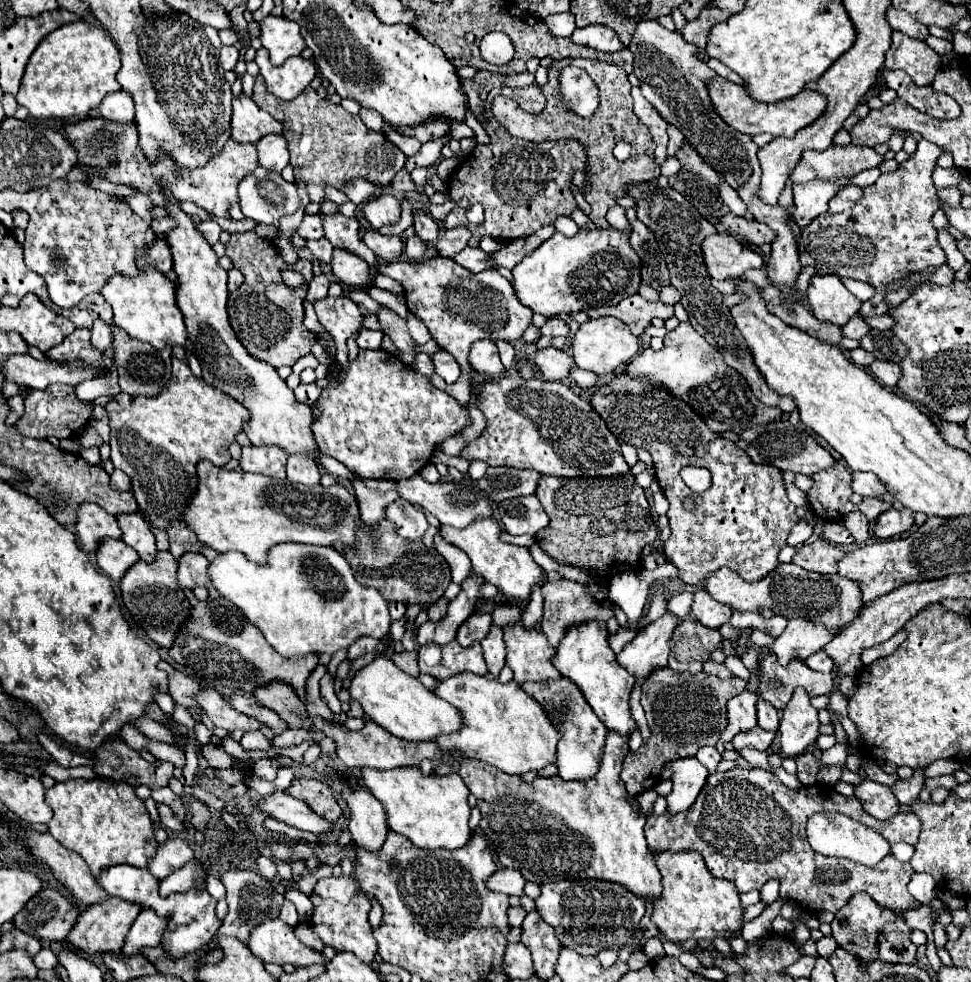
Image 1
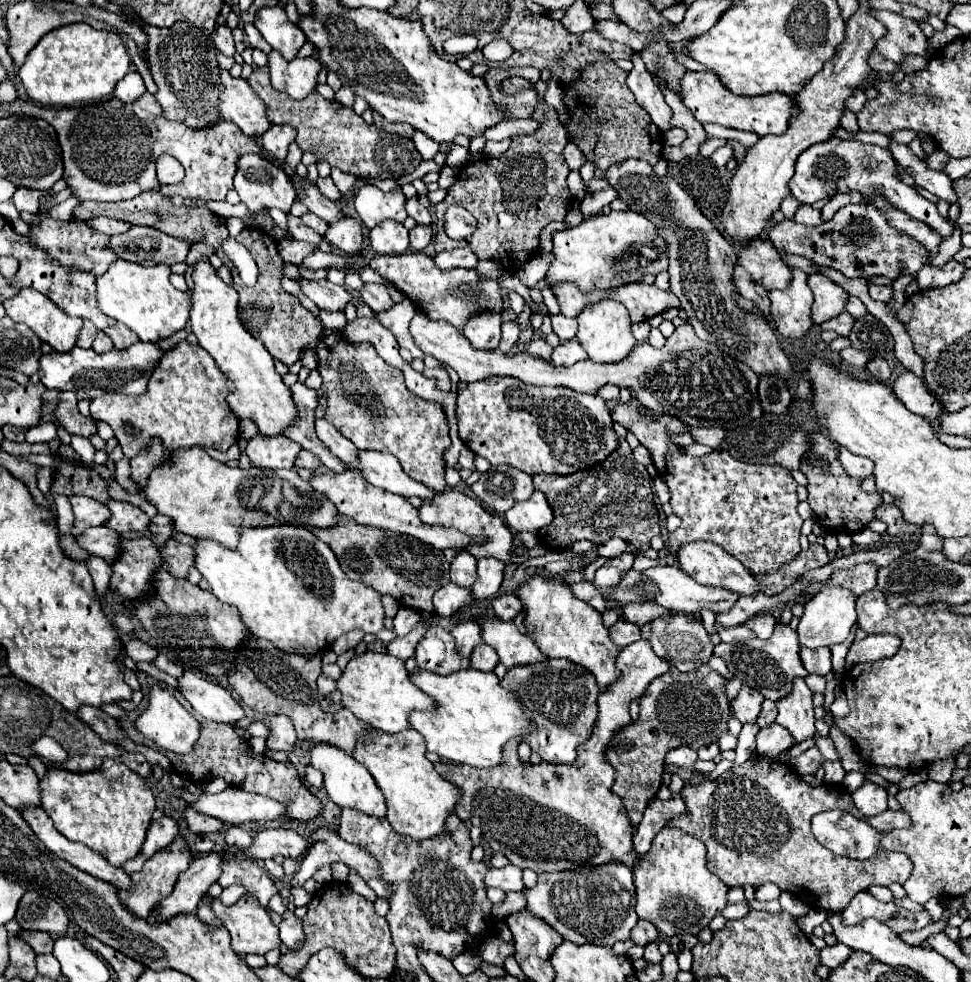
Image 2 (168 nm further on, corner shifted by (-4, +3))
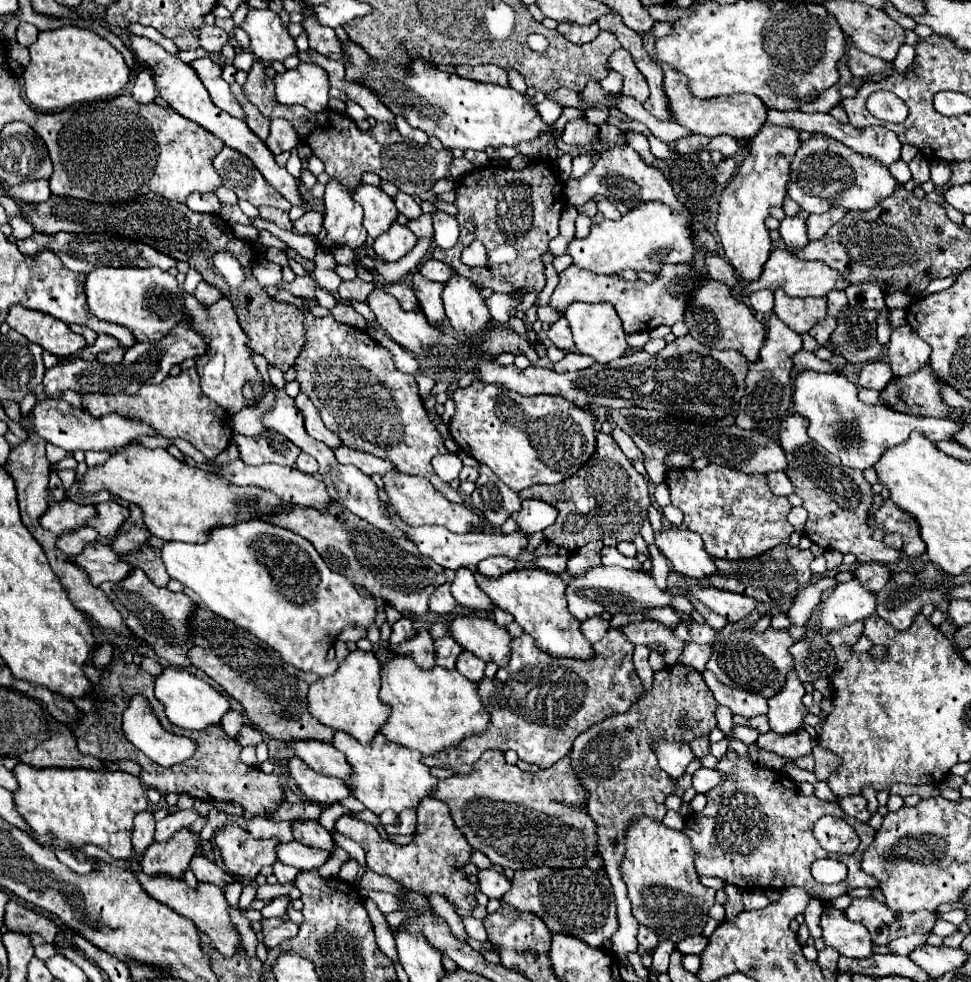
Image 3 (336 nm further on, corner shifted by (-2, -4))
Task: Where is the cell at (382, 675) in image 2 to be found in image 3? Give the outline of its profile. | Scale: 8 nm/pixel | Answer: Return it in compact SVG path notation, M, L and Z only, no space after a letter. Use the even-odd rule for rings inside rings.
M352 651L330 677L322 677L308 687L308 711L320 723L352 735L360 743L372 741L380 725L388 719L388 707L378 699L380 689L380 661L370 651Z

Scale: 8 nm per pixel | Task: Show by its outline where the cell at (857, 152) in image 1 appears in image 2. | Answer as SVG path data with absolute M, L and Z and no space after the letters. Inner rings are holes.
M832 138L830 142L814 144L814 146L810 146L810 150L804 150L798 156L794 168L796 168L796 172L794 172L792 180L788 182L788 186L790 186L792 196L804 204L814 204L826 196L834 196L834 194L850 192L850 190L858 190L864 196L882 192L894 206L898 206L900 210L908 212L914 218L930 224L942 238L950 238L954 232L954 226L938 214L936 204L922 198L912 186L908 186L896 178L896 174L898 174L896 162L894 162L894 158L890 158L890 152L886 148L880 148L874 144L864 144L856 138L850 138L850 140Z

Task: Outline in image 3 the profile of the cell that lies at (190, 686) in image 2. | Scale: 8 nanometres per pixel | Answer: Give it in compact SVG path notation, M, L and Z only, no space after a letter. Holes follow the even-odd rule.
M166 667L160 675L156 675L154 695L164 705L164 713L170 723L174 723L176 727L182 727L182 729L192 729L192 731L206 729L208 725L220 723L222 715L230 709L226 697L222 697L214 687L210 687L200 677L188 673L186 669Z

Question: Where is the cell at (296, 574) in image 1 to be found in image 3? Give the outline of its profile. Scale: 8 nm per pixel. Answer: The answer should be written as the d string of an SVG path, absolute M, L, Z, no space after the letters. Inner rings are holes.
M260 519L212 527L206 543L202 545L168 541L160 549L160 557L166 565L168 575L180 581L184 587L196 591L206 609L212 609L216 615L240 625L242 629L248 629L260 641L280 651L284 661L302 671L331 675L338 668L338 663L335 662L333 667L324 664L324 647L328 649L336 641L338 633L350 623L360 627L368 627L370 623L374 623L374 601L360 597L348 577L332 573L324 559L304 537L296 537L288 529L264 523Z

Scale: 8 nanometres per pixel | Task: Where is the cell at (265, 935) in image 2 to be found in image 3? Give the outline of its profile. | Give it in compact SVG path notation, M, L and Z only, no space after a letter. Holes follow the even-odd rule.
M142 869L134 871L134 875L138 877L140 885L144 887L144 891L154 897L156 901L168 905L172 911L176 911L178 915L190 919L194 923L194 927L206 935L212 943L212 947L216 947L216 951L224 953L226 955L232 955L236 953L236 945L240 943L240 935L238 931L234 929L234 925L230 923L230 917L228 917L228 903L224 899L224 893L220 887L216 885L208 885L208 883L200 883L198 881L198 887L196 889L190 889L186 885L184 879L174 879L174 877L168 877L168 875L146 875Z

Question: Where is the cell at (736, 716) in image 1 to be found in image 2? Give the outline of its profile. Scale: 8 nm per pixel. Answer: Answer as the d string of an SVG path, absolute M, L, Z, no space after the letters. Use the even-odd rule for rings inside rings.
M742 686L738 696L732 700L732 714L742 724L754 724L760 714L762 702L764 702L764 696L758 690L750 686Z

